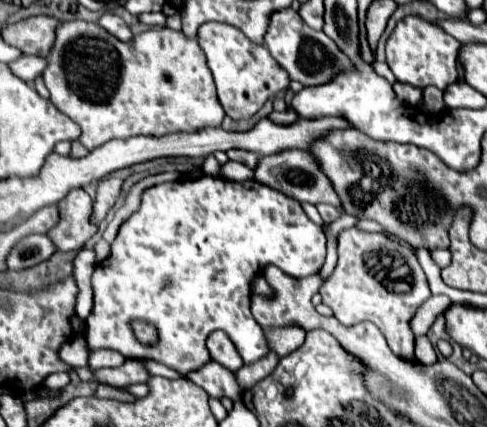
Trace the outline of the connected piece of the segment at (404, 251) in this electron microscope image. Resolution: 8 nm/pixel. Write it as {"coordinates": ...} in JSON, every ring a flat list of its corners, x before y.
{"coordinates":[[349,228,343,230,337,238,337,254,337,266,319,290,323,304,335,310,335,318,345,326,359,324,359,320,373,322,387,338,395,356,413,360,415,336,409,322,415,316,419,304,423,304,431,292,411,248,385,234,371,234,359,228]]}

